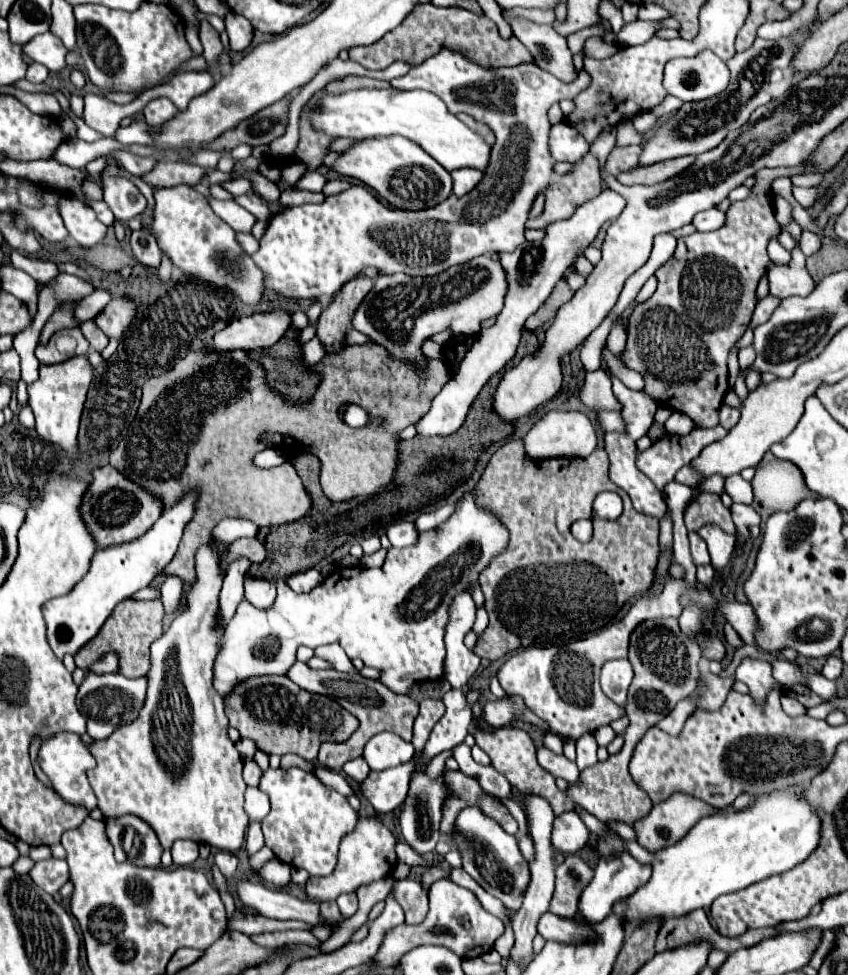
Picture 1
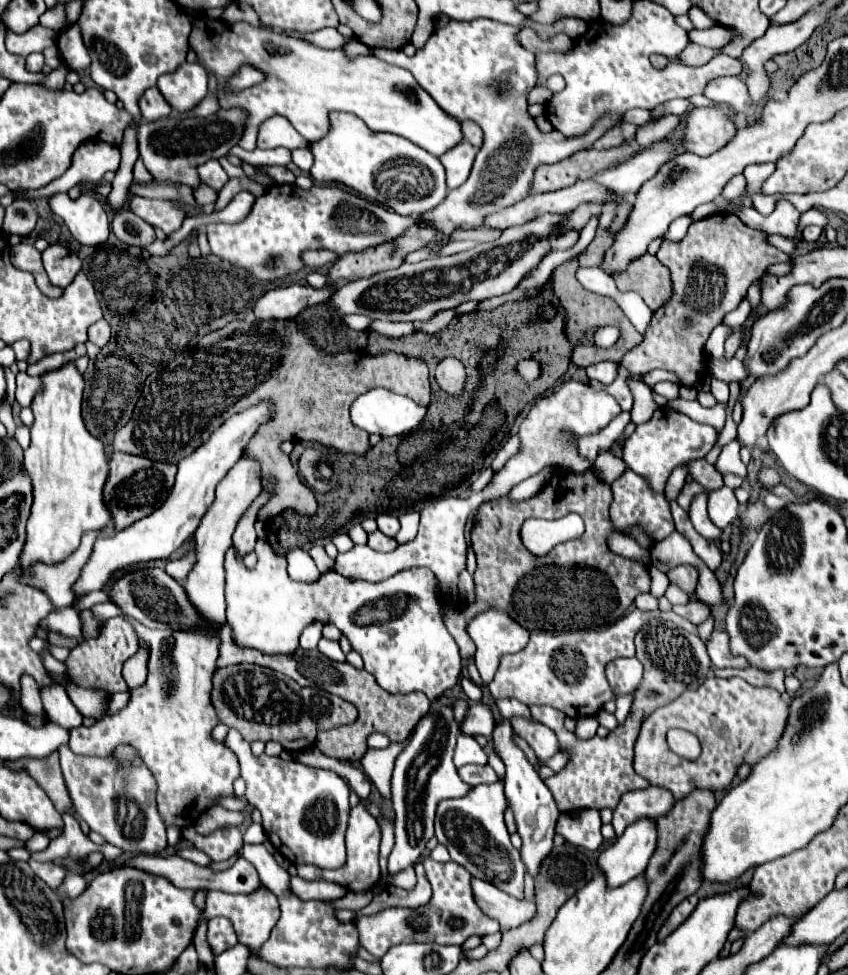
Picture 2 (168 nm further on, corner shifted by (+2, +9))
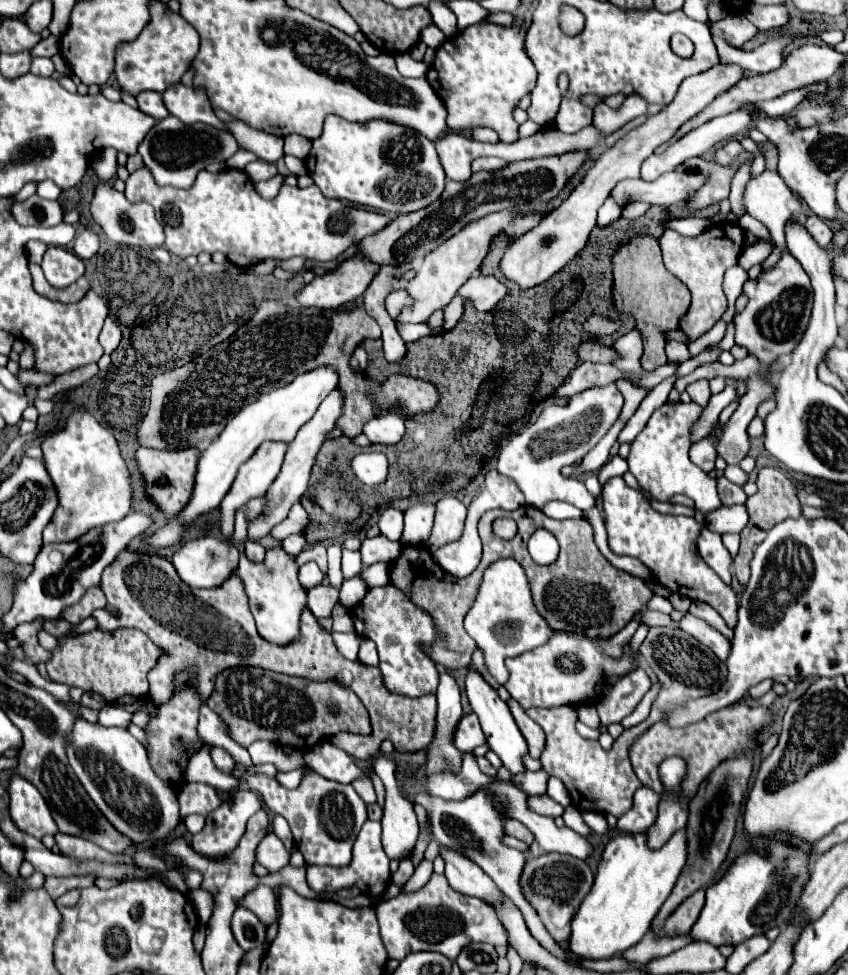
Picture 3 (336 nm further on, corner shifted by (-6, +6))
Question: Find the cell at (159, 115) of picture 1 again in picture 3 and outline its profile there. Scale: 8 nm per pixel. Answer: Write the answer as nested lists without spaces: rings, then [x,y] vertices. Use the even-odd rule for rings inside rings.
[[[140,92],[136,96],[136,102],[144,114],[150,114],[156,120],[162,120],[168,116],[168,110],[162,102],[162,94],[158,94],[158,92]]]

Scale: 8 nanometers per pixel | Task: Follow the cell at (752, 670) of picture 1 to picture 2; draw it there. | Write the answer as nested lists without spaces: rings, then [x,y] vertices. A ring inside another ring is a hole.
[[[714,631],[706,647],[708,647],[708,655],[710,655],[714,667],[738,667],[738,669],[750,667],[748,659],[744,659],[740,655],[732,655],[728,633]]]

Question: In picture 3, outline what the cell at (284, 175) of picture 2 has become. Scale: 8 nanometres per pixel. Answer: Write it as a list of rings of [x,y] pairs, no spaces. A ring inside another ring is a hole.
[[[256,160],[256,162],[250,162],[246,166],[246,174],[252,178],[252,182],[270,180],[272,176],[276,176],[276,166],[274,164],[268,164],[264,160]]]

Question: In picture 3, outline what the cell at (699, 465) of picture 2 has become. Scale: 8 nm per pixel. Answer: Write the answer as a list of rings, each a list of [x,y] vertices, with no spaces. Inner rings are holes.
[[[724,476],[718,478],[718,492],[722,498],[724,506],[734,506],[734,504],[744,504],[746,502],[746,494],[742,488],[738,488],[736,484],[730,484]]]

